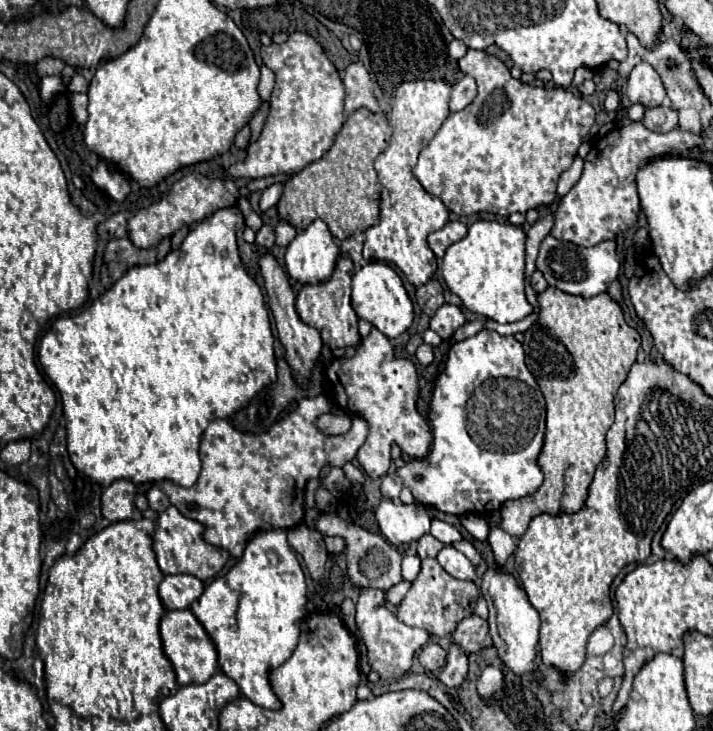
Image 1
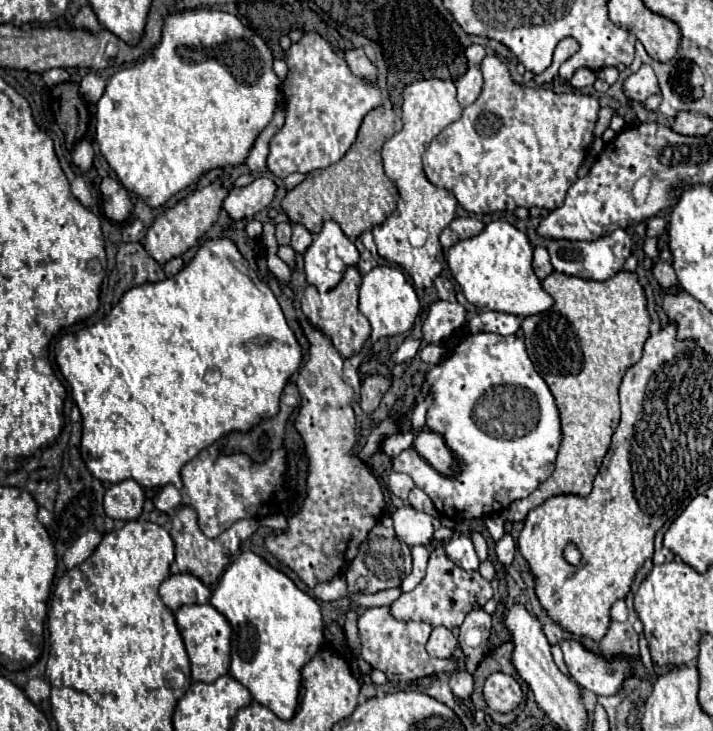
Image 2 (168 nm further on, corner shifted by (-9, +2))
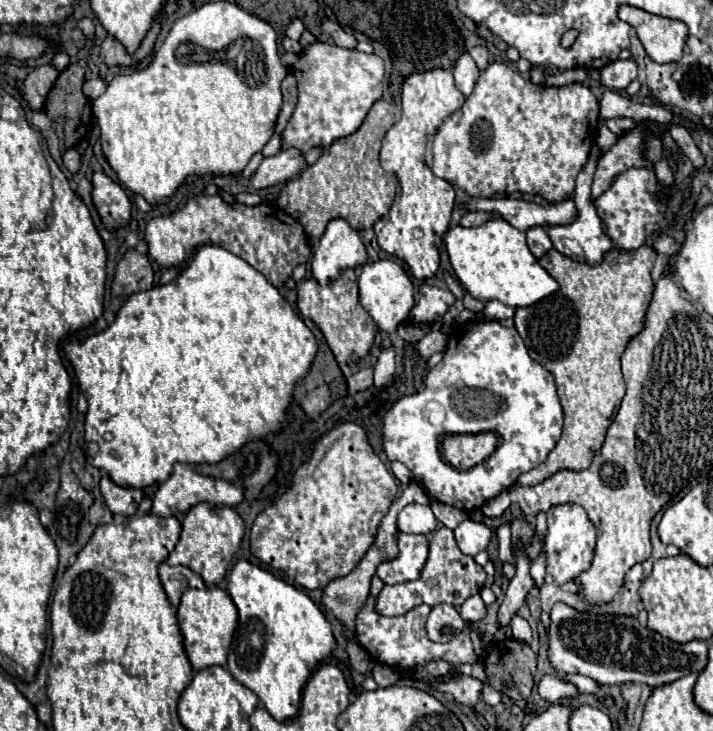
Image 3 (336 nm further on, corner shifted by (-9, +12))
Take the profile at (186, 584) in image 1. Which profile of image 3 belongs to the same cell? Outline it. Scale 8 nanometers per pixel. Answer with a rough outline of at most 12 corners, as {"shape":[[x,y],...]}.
{"shape":[[158,566],[170,604],[178,608],[188,588],[204,588],[204,580],[186,566]]}

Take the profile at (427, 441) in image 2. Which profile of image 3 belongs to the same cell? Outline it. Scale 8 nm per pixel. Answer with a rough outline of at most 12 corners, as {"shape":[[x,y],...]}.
{"shape":[[496,432],[446,436],[444,458],[468,470],[488,458]]}

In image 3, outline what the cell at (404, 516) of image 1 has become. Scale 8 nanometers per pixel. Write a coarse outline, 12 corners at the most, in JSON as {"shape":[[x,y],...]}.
{"shape":[[408,504],[398,514],[398,530],[432,534],[430,506]]}

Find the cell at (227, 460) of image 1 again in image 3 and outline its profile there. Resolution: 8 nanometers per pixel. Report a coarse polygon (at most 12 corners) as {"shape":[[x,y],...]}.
{"shape":[[176,464],[152,514],[182,516],[198,502],[236,506],[240,488]]}

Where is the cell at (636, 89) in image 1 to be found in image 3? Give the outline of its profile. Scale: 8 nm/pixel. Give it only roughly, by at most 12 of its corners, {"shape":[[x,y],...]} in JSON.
{"shape":[[632,58],[616,60],[600,70],[602,84],[624,90],[636,78]]}

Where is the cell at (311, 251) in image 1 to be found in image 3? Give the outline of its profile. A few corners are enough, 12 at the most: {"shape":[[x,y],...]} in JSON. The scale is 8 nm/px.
{"shape":[[342,218],[326,226],[312,274],[328,286],[346,268],[366,264],[356,230]]}

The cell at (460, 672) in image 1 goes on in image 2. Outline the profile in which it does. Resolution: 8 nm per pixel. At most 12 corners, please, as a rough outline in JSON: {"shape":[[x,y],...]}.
{"shape":[[466,668],[450,674],[450,688],[462,700],[472,694],[472,674]]}

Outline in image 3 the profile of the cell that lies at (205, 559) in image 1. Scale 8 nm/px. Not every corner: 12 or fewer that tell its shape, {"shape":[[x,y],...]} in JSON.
{"shape":[[200,502],[166,562],[214,586],[244,536],[232,508]]}

